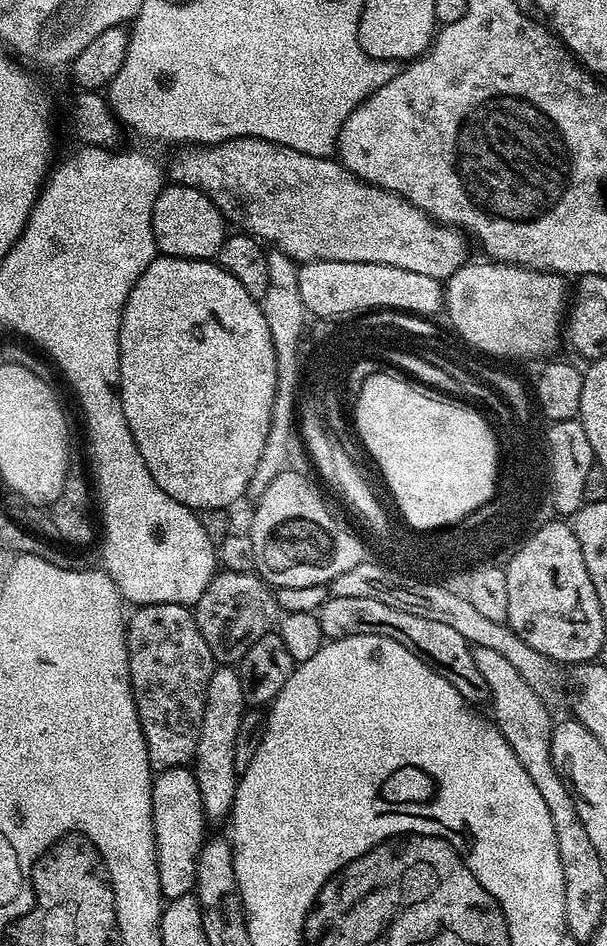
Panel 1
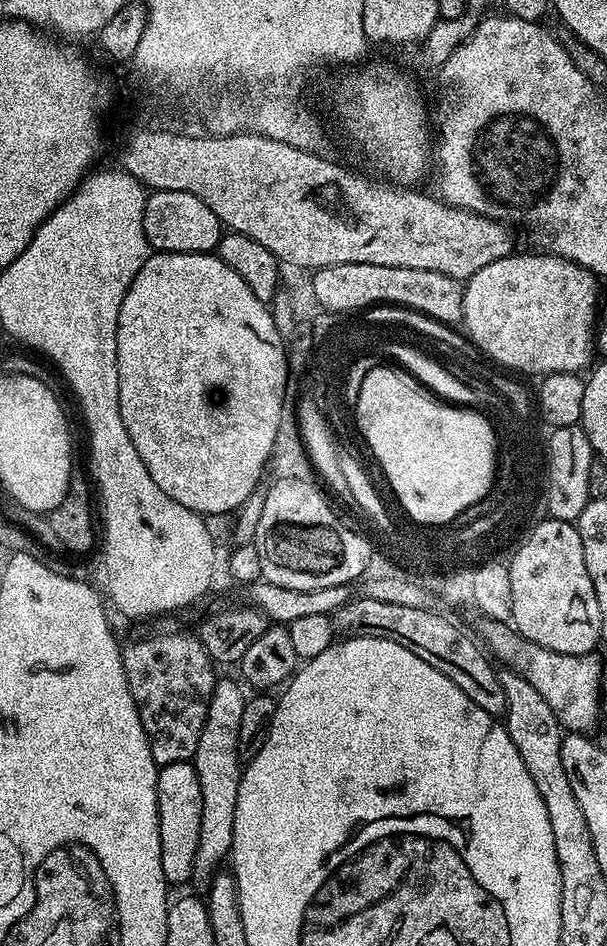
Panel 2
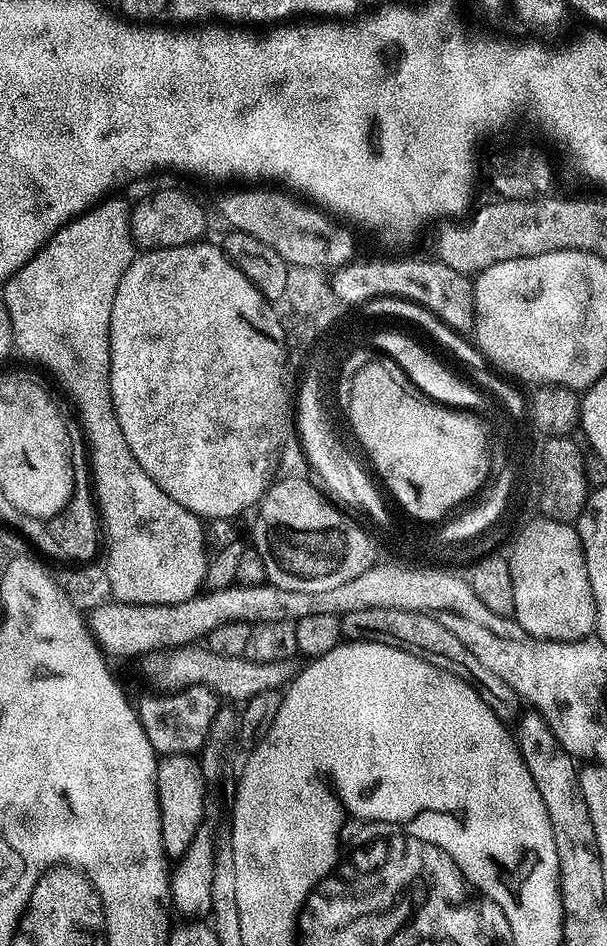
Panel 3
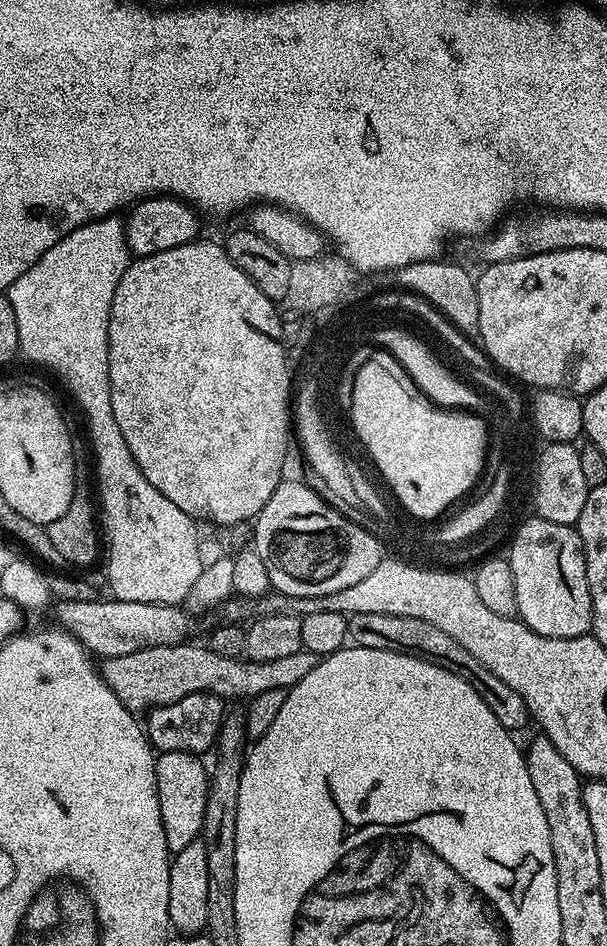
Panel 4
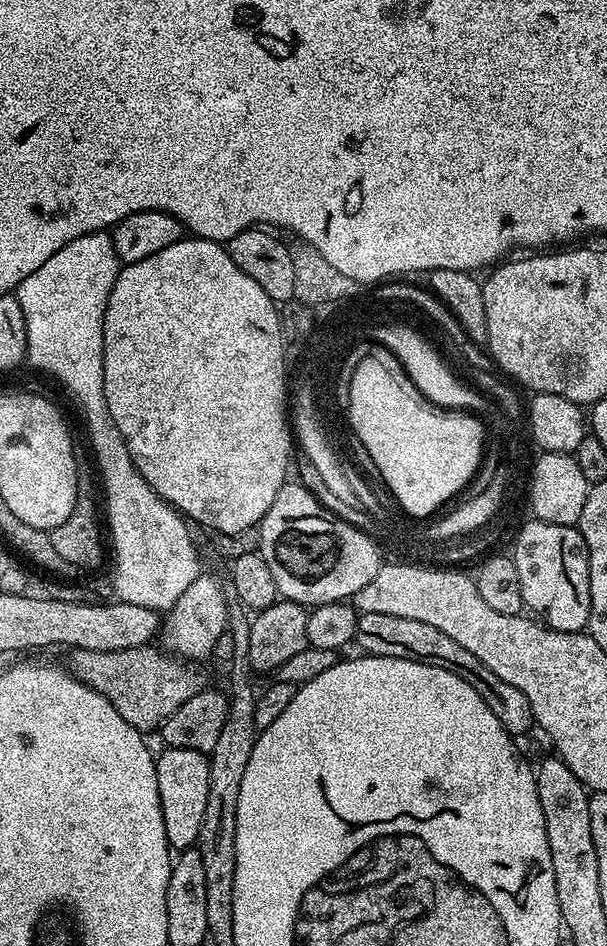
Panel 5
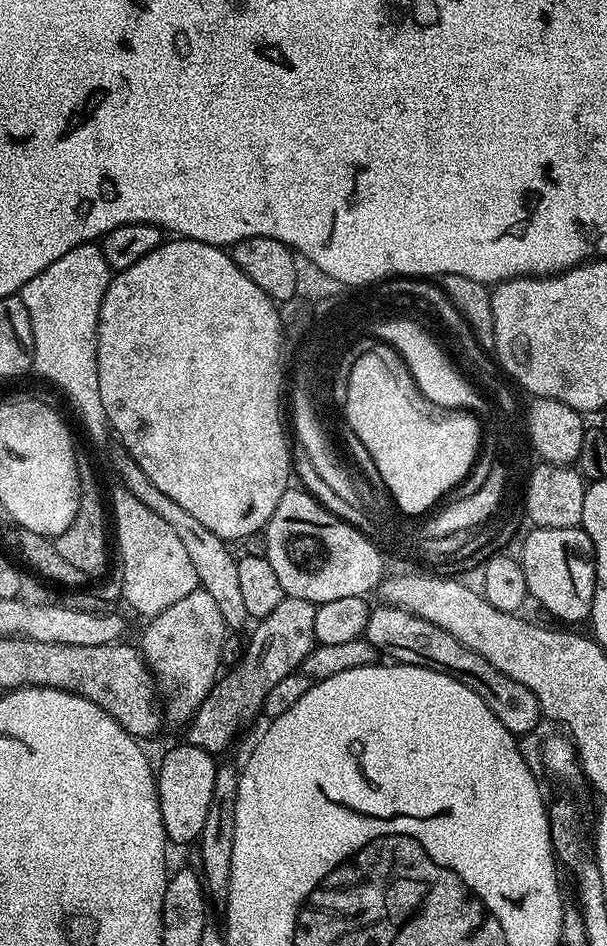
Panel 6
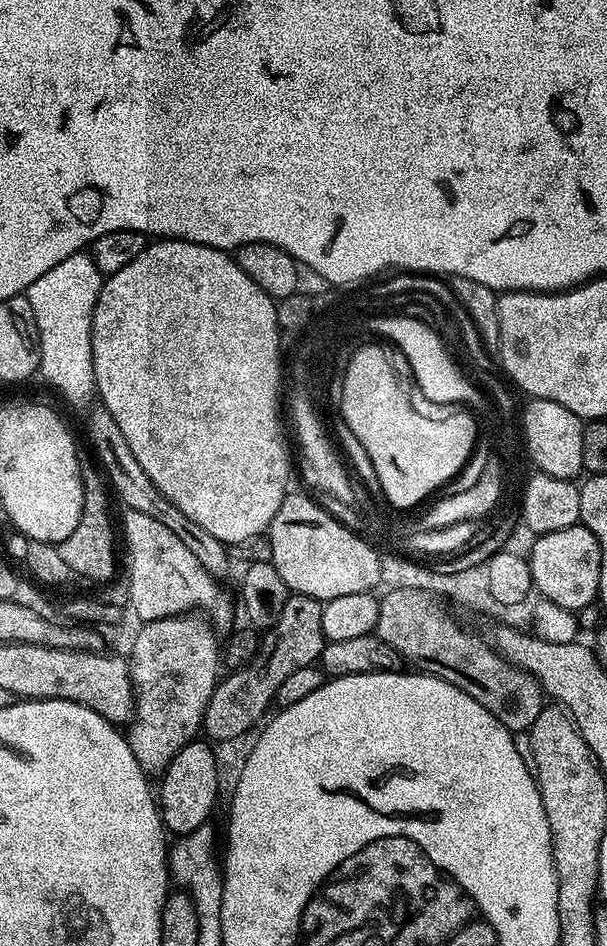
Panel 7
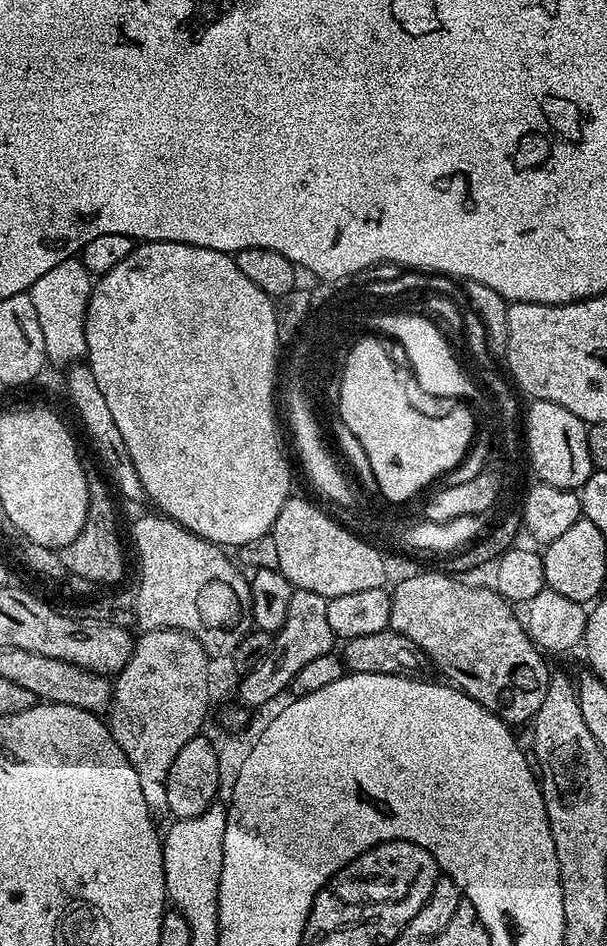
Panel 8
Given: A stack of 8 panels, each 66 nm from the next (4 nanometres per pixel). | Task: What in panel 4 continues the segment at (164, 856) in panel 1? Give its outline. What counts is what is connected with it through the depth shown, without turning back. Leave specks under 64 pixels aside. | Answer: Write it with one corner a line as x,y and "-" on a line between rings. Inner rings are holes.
161,752
156,757
156,789
169,853
186,850
190,842
201,839
203,816
206,814
209,769
194,752

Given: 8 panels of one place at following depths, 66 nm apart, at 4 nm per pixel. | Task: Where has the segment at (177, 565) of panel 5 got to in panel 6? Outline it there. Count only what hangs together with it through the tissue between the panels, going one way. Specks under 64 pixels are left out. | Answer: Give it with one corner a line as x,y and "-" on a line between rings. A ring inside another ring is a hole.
93,242
62,254
58,262
50,262
42,274
30,278
18,293
30,314
30,326
34,326
35,375
45,376
72,399
73,406
80,408
89,434
96,440
110,436
98,390
98,314
113,275
99,243
-
117,486
110,496
110,516
114,521
114,544
120,547
120,560
124,563
124,573
121,574
120,580
124,583
124,600
136,612
141,612
144,618
156,616
166,606
174,606
178,598
186,598
198,587
194,562
190,562
190,554
186,554
186,546
182,546
178,534
170,528
154,512
146,502
142,502
136,495
128,491
123,486

